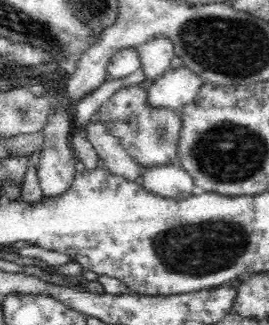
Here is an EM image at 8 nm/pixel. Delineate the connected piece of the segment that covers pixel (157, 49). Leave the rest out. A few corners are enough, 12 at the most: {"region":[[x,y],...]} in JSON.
{"region":[[167,35],[137,47],[144,79],[154,81],[175,56]]}

